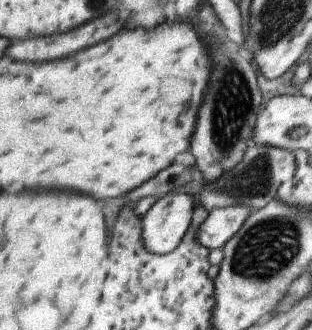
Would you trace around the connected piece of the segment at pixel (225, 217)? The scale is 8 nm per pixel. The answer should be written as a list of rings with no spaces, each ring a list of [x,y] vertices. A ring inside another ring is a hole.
[[[245,204],[211,208],[207,219],[204,219],[194,232],[194,238],[208,250],[223,247],[251,212],[252,209]]]

